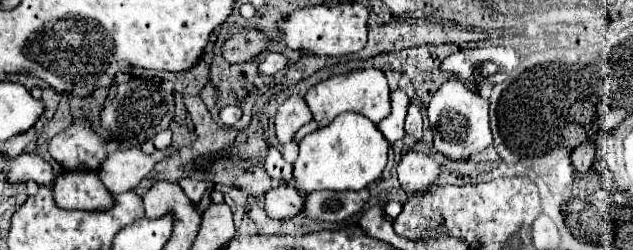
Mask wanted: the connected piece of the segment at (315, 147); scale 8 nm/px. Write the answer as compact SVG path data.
M342 113L330 125L316 129L314 133L306 135L300 143L300 153L294 163L294 179L300 191L316 191L316 189L330 189L330 191L360 191L368 183L376 181L388 161L388 141L378 131L378 127L358 115L358 113Z

